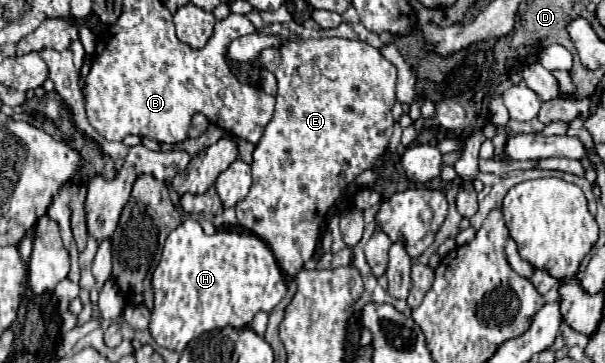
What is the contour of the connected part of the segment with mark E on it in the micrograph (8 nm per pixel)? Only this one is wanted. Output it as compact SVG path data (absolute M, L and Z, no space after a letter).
M358 38L288 40L286 46L278 50L264 50L262 58L254 64L268 68L278 80L276 112L254 148L252 188L234 208L238 222L266 240L280 268L294 276L302 270L304 262L314 256L324 216L340 198L344 186L372 168L388 148L394 130L392 106L396 102L396 66L388 62L378 48Z

